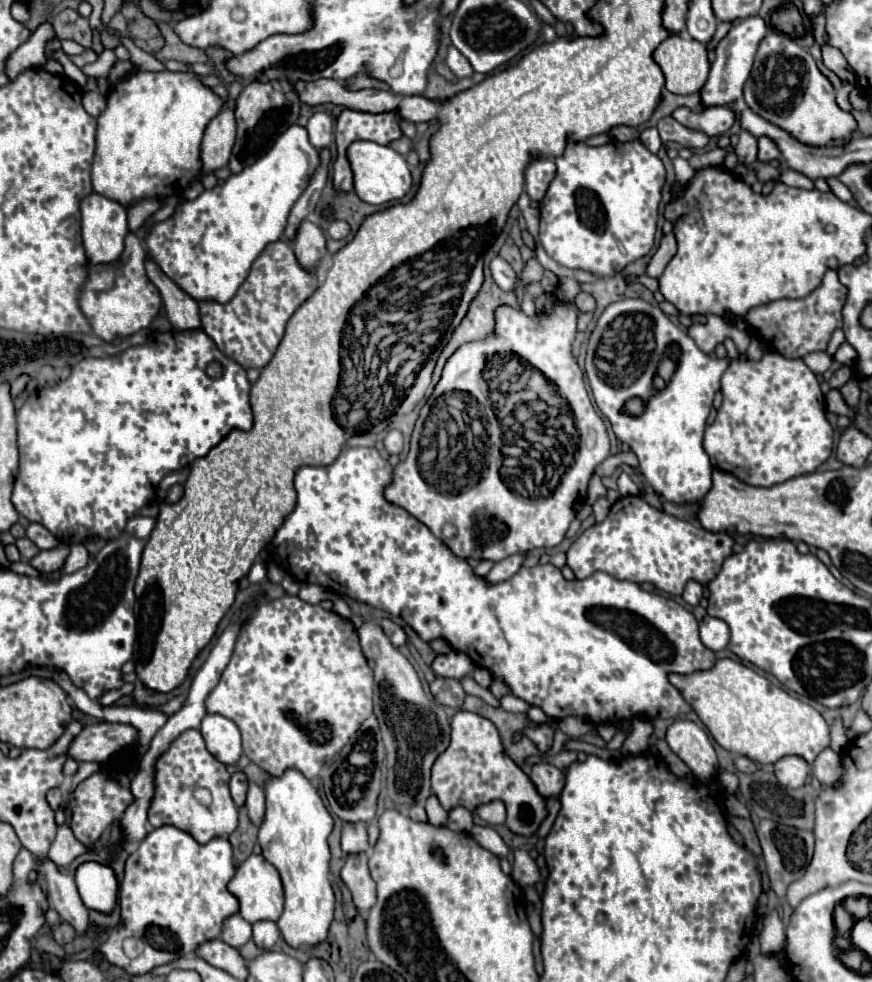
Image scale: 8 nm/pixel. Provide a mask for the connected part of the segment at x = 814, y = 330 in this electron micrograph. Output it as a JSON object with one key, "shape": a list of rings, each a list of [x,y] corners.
{"shape":[[[827,270],[823,284],[809,296],[799,300],[777,300],[747,312],[747,320],[755,334],[785,358],[803,358],[809,352],[825,350],[835,328],[841,328],[841,308],[847,288],[839,282],[835,270]]]}

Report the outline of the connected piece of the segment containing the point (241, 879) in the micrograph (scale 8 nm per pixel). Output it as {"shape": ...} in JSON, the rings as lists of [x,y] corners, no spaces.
{"shape":[[[251,854],[237,868],[237,872],[231,878],[227,888],[239,900],[239,914],[251,924],[255,924],[259,920],[277,920],[283,912],[283,886],[281,886],[279,872],[263,856]]]}

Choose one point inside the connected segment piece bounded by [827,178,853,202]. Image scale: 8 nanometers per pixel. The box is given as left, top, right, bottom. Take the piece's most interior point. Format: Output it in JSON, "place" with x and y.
{"place":[837,188]}

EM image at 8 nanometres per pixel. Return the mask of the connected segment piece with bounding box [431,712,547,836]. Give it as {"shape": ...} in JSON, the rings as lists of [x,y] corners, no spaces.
{"shape":[[[457,712],[451,718],[451,742],[431,768],[431,790],[445,810],[463,806],[475,810],[479,804],[503,800],[507,806],[507,828],[521,836],[531,836],[547,816],[545,800],[533,788],[529,776],[503,752],[501,738],[491,720],[475,712]]]}

